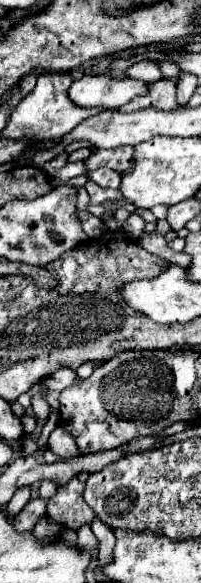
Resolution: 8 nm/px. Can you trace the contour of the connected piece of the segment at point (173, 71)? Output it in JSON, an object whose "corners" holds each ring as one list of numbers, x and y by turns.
{"corners":[[154,56,151,57,151,59,156,60,159,62,161,67,161,73,164,78,173,78,179,76,181,73,180,68,175,63,164,60,164,59,157,59]]}

